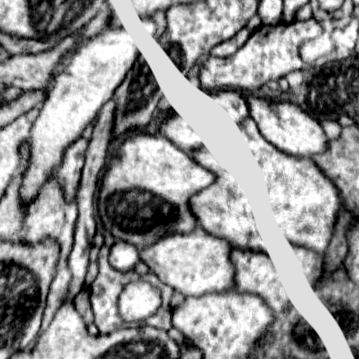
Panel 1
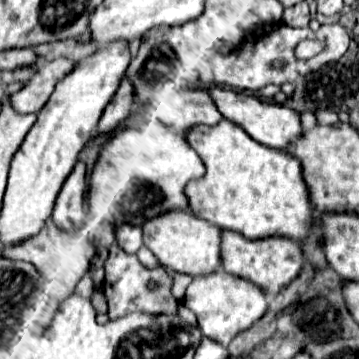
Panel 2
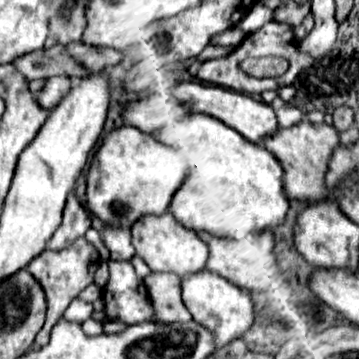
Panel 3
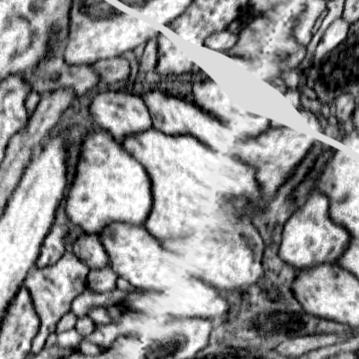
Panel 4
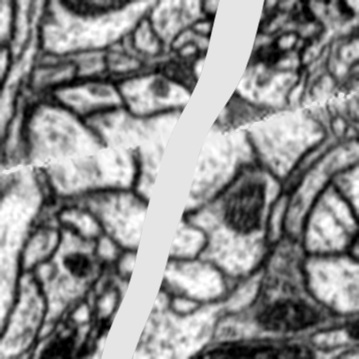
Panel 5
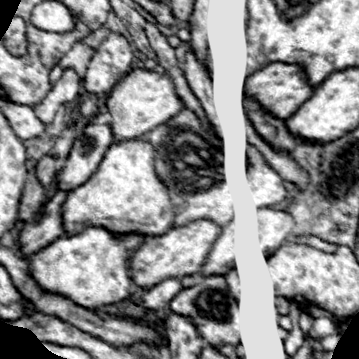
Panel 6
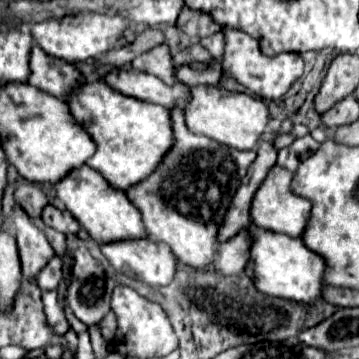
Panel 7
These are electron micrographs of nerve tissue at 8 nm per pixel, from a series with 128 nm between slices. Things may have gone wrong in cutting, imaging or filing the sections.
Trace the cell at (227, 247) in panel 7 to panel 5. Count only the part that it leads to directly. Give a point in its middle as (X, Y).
(341, 157)

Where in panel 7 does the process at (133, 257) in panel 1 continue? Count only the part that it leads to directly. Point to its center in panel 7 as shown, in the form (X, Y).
(58, 217)

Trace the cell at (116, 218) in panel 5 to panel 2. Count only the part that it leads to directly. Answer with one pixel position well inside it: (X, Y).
(185, 244)

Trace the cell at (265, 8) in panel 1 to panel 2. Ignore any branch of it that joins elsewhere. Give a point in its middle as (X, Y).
(268, 9)

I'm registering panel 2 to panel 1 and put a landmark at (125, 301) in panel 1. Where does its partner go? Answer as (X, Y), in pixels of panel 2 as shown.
(140, 289)

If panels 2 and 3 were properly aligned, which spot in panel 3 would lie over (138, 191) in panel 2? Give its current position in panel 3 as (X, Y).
(138, 201)

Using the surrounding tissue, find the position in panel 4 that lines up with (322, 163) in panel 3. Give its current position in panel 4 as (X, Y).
(326, 164)

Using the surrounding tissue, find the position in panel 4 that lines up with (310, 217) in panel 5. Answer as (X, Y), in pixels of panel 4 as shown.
(287, 221)

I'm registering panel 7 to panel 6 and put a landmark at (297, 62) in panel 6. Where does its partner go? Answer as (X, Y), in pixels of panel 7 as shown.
(327, 219)

